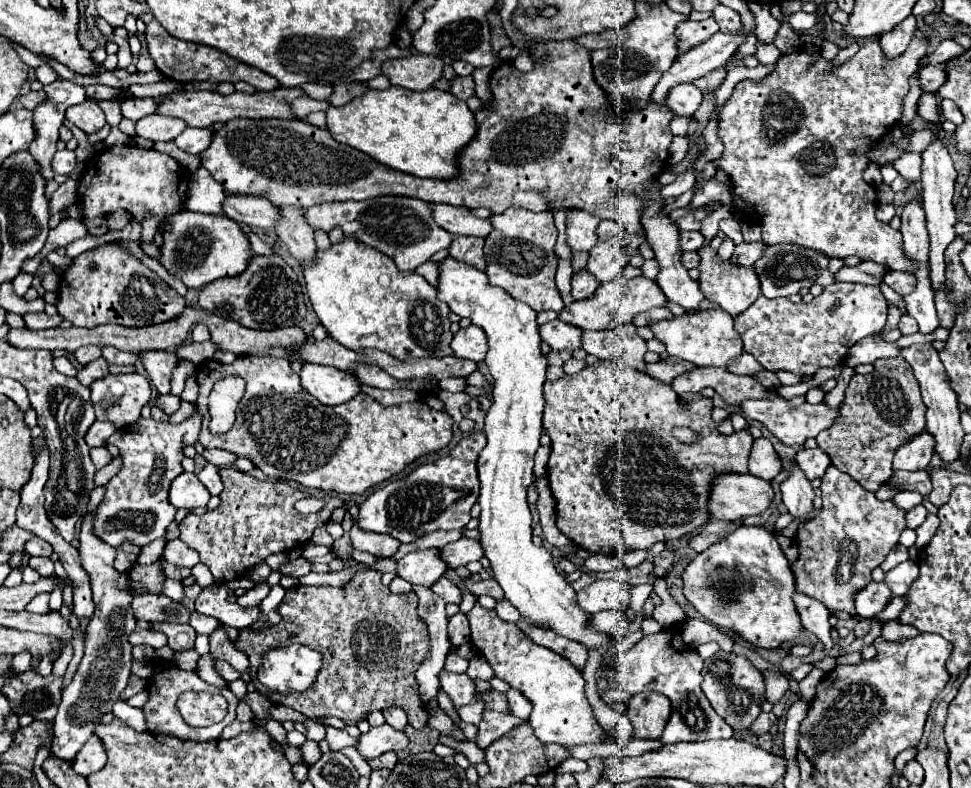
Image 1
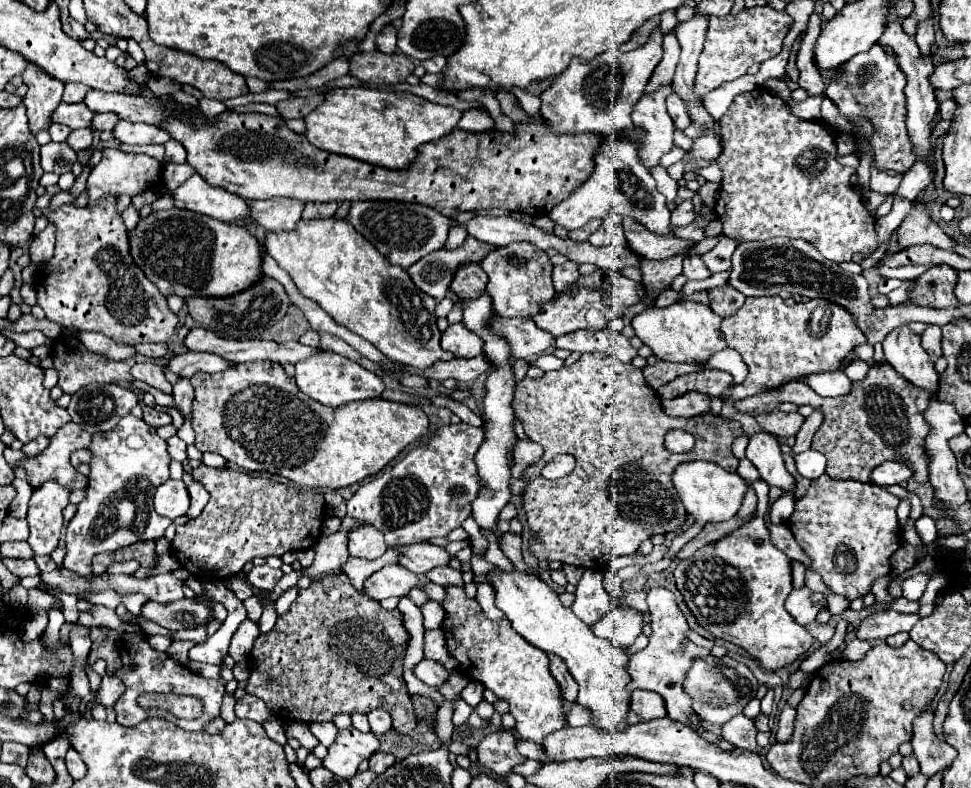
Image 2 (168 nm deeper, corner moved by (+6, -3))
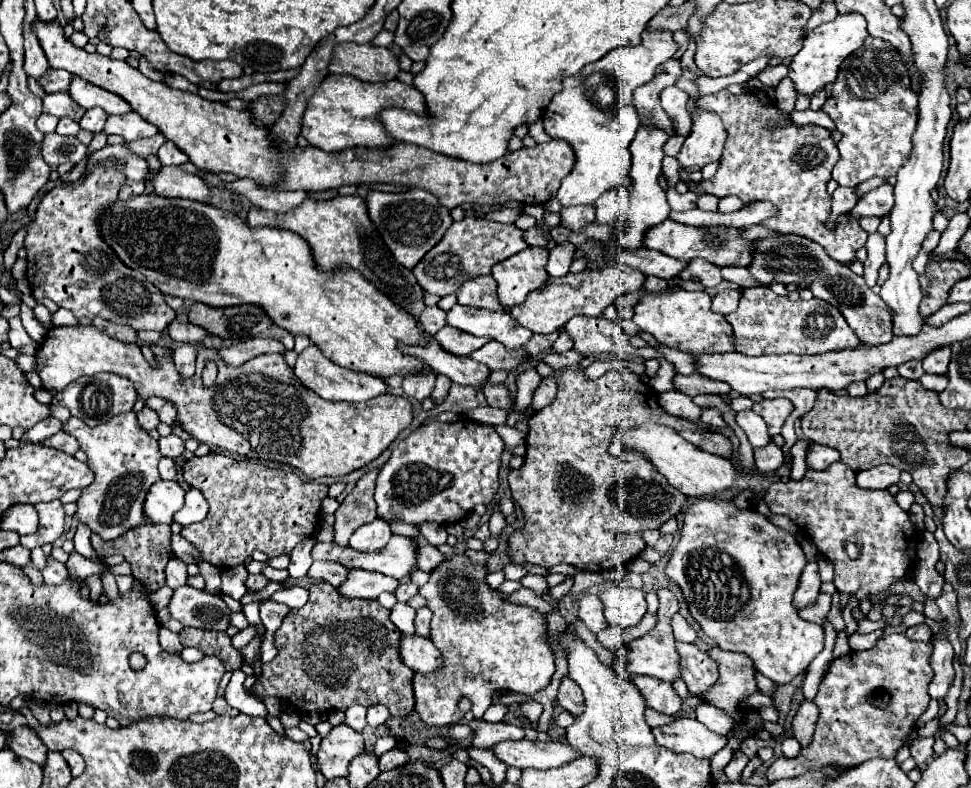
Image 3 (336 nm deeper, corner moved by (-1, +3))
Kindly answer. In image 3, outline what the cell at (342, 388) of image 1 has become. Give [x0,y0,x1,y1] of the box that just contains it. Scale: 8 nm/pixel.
[294,344,388,402]

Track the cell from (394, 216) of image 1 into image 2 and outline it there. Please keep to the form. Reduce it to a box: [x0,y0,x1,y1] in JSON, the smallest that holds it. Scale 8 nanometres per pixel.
[347,200,451,268]

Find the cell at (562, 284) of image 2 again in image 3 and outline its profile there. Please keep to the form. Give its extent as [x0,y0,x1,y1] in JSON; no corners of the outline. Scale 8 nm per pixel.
[546,242,576,278]

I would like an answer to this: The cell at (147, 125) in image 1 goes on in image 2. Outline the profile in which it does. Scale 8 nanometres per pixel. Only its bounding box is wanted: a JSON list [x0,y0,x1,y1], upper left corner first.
[113,120,169,144]

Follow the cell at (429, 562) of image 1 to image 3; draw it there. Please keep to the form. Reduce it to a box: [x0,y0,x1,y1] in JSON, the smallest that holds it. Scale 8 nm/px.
[338,572,400,598]

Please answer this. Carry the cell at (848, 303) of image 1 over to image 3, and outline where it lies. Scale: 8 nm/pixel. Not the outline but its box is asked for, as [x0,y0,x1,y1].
[728,288,860,356]

